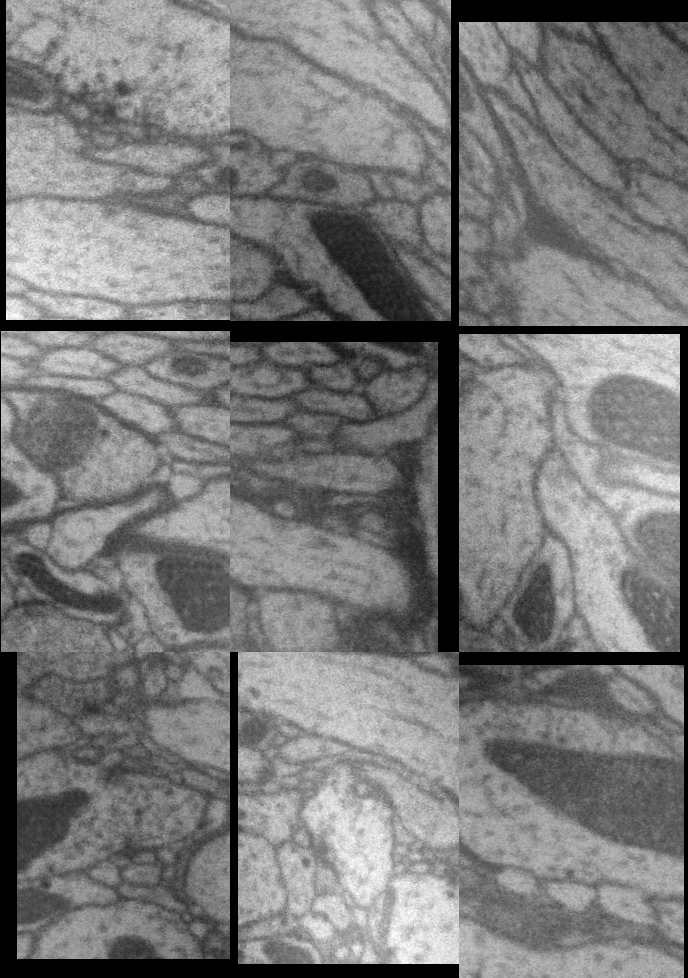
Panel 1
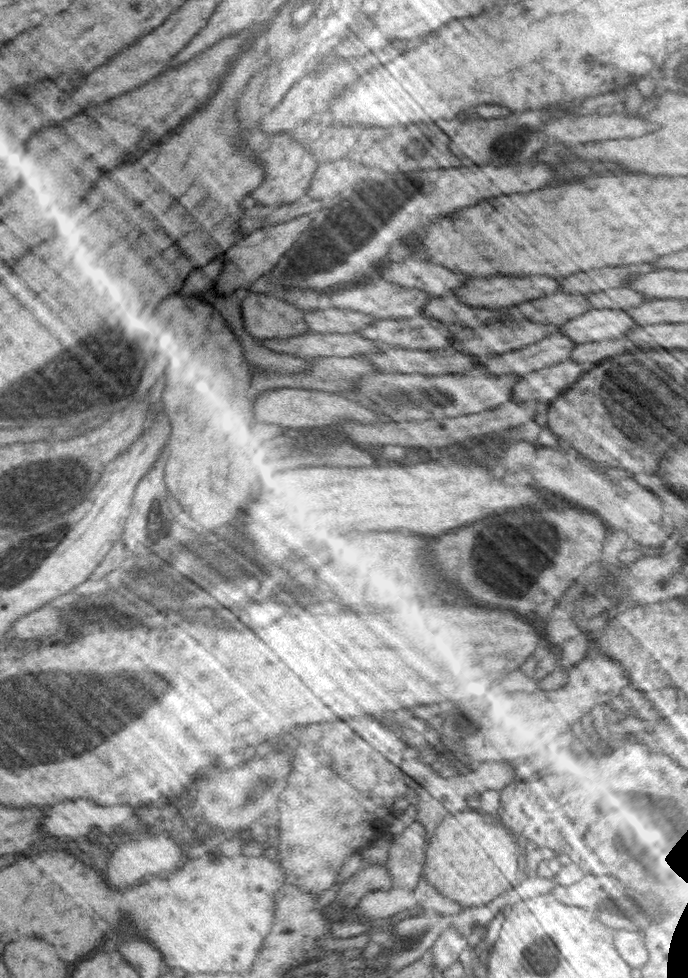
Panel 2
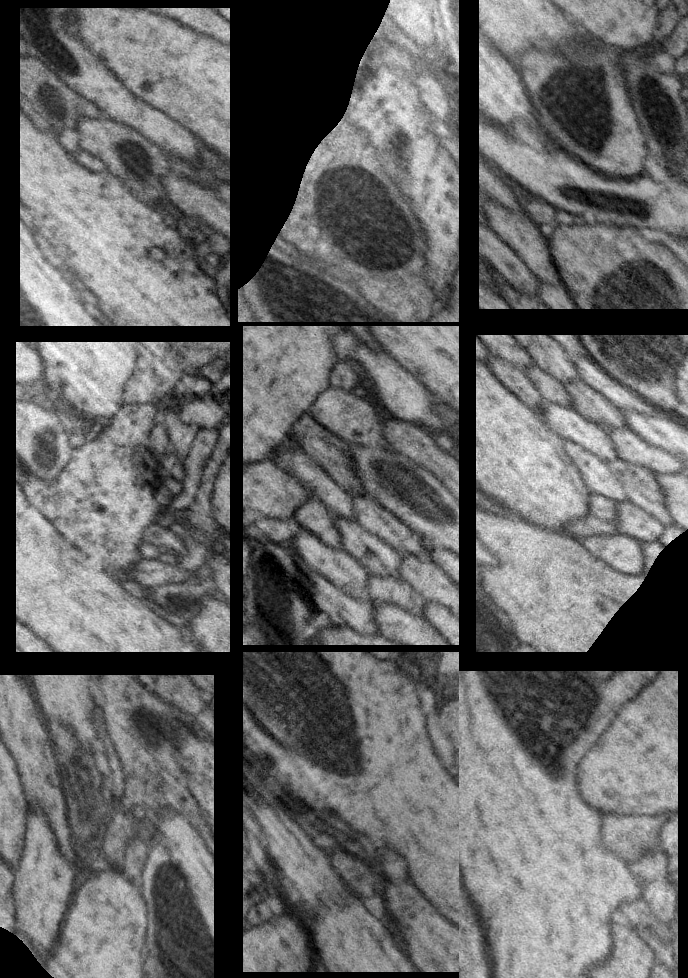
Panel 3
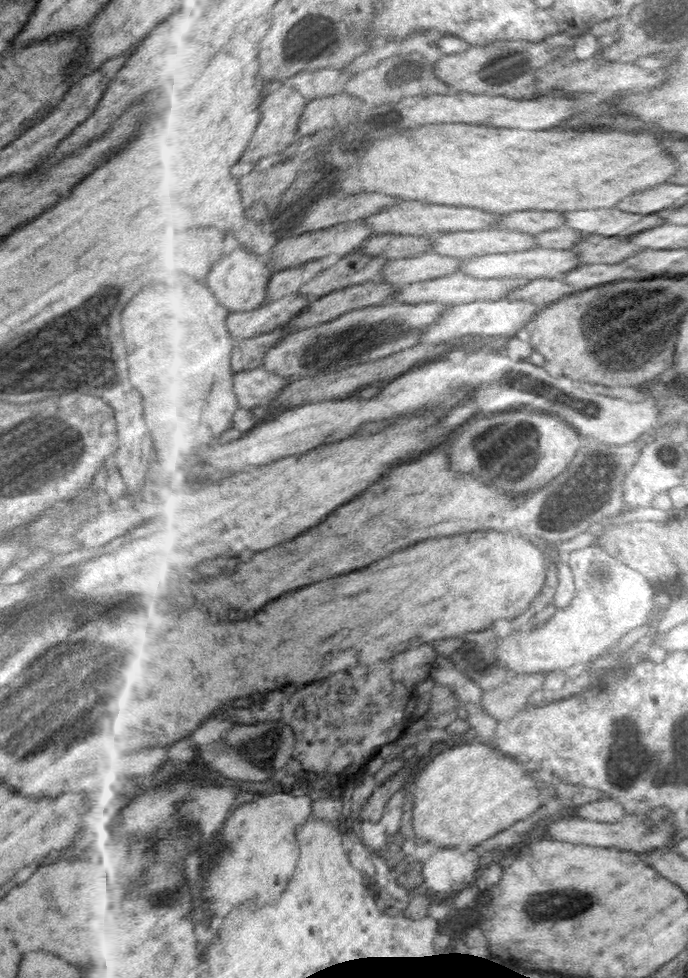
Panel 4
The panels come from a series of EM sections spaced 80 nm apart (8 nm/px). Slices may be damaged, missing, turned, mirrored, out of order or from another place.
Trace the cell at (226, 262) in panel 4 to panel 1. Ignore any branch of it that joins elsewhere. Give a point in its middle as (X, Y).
(390, 394)

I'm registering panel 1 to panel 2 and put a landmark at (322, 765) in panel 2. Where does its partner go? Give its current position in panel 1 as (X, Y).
(367, 789)

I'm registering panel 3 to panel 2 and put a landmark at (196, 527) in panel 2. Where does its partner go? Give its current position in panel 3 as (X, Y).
(293, 903)

